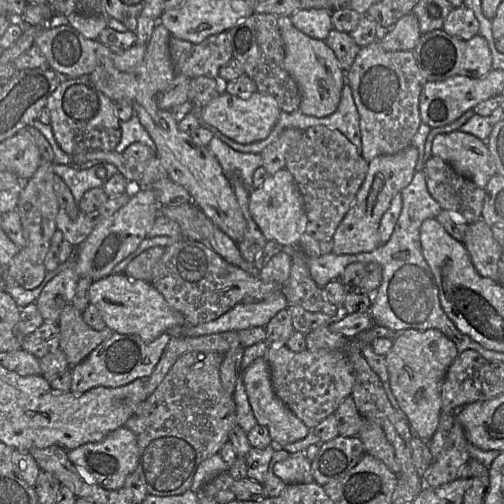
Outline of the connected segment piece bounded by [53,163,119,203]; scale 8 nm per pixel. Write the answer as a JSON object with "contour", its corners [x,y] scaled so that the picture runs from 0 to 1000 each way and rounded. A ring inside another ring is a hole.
{"contour":[[[107,323],[105,341],[131,363],[149,399],[155,403],[171,379],[206,371],[210,359],[236,339],[230,329],[218,323],[200,323],[165,337],[151,333],[147,327]],[[198,333],[208,333],[212,339],[206,355],[192,349],[192,337]]]}

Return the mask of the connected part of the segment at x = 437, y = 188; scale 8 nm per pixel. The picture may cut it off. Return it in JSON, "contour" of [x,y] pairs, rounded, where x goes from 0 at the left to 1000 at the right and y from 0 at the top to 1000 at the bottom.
{"contour":[[[855,310],[839,339],[853,387],[877,417],[891,417],[919,433],[927,444],[954,435],[962,375],[911,347],[889,323]]]}

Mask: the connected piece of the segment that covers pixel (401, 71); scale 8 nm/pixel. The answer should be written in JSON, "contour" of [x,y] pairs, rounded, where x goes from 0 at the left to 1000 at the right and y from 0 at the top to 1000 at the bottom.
{"contour":[[[750,79],[716,93],[685,145],[712,224],[716,310],[734,321],[754,308],[780,308],[815,286],[837,244],[831,196],[847,163],[817,101],[764,101]]]}

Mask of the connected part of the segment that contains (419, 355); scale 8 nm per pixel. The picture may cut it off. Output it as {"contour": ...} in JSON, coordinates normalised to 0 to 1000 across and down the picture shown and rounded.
{"contour":[[[806,653],[788,661],[788,667],[780,673],[774,696],[764,706],[776,778],[792,810],[804,821],[819,853],[819,865],[825,863],[845,879],[853,877],[869,849],[877,817],[877,762],[891,726],[907,708],[909,700],[905,685],[867,653],[849,653],[843,657]]]}

